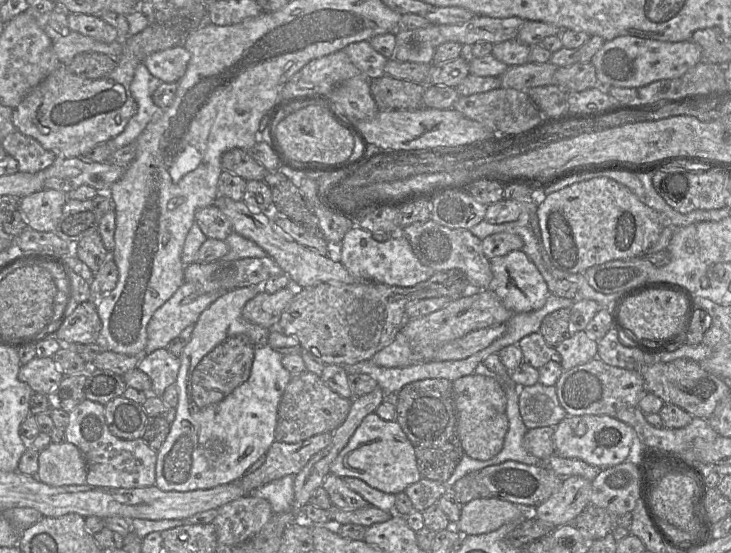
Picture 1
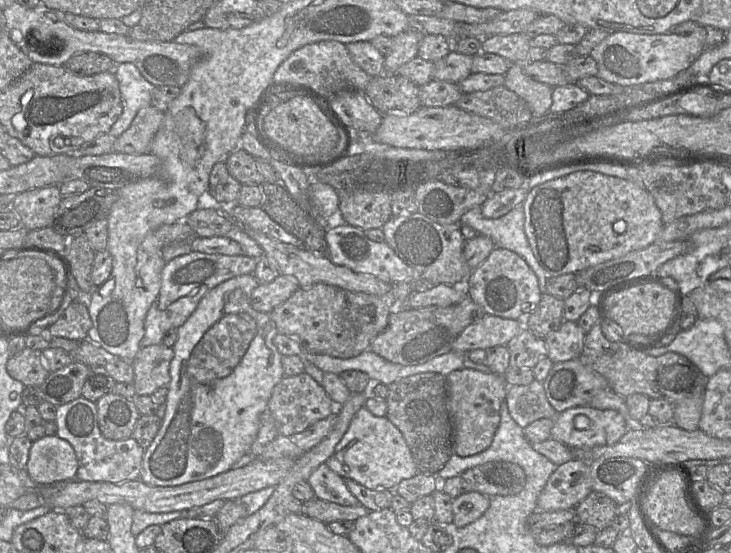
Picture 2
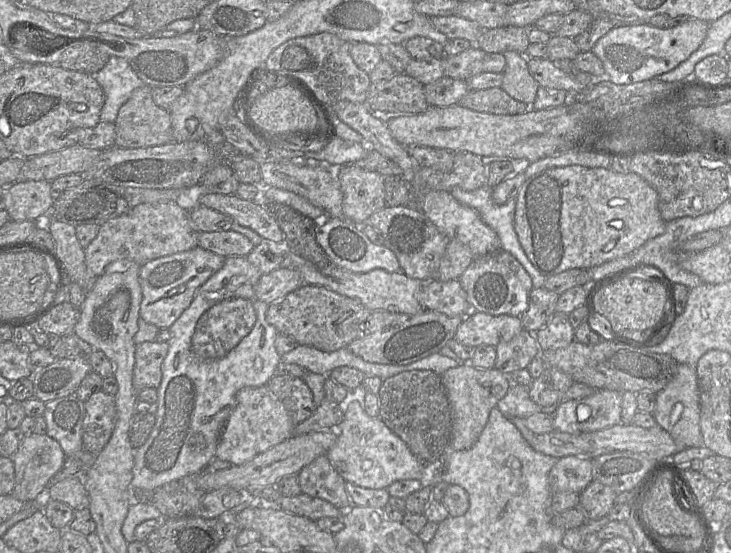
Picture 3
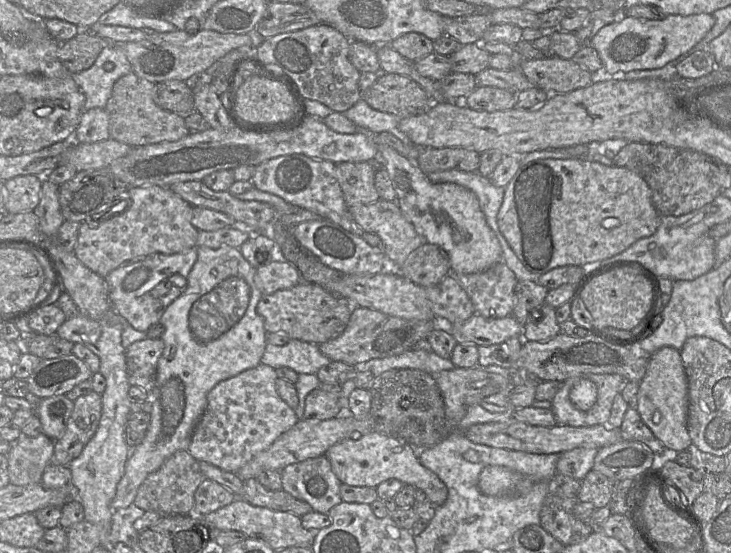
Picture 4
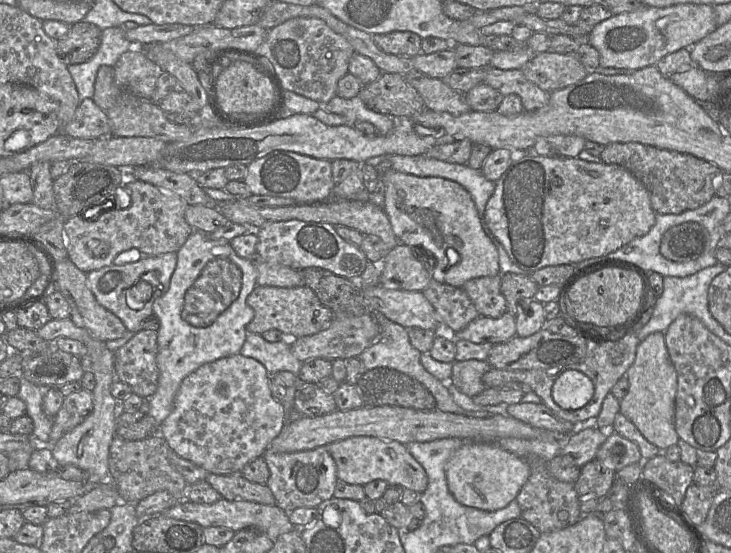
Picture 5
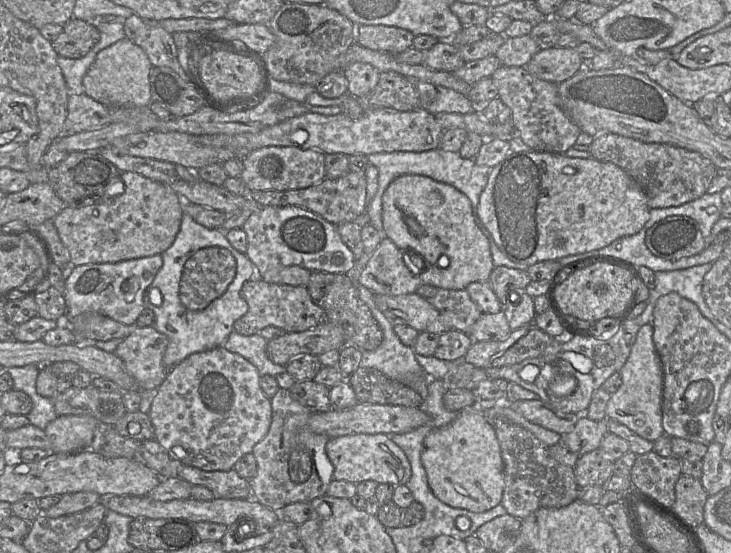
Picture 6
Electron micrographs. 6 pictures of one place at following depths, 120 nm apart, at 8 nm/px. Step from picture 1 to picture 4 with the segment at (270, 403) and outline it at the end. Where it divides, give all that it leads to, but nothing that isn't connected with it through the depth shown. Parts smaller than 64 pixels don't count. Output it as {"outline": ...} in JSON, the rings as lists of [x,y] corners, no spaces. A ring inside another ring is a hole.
{"outline":[[[197,246],[196,250],[197,260],[189,275],[187,276],[187,286],[184,292],[166,308],[160,320],[165,328],[162,335],[162,339],[164,341],[164,350],[158,360],[157,379],[155,381],[155,386],[150,393],[150,400],[153,407],[150,413],[151,422],[142,443],[134,448],[131,448],[129,457],[126,461],[125,472],[117,485],[116,494],[112,501],[113,510],[130,506],[134,502],[140,485],[144,482],[149,474],[158,470],[163,465],[163,463],[175,452],[179,450],[187,450],[193,431],[207,407],[207,397],[209,392],[219,382],[259,365],[261,363],[262,355],[265,351],[267,344],[267,332],[264,328],[264,320],[262,316],[257,313],[257,304],[263,294],[256,285],[255,268],[243,257],[240,250],[235,247],[224,246],[220,248],[209,248],[206,246]]]}

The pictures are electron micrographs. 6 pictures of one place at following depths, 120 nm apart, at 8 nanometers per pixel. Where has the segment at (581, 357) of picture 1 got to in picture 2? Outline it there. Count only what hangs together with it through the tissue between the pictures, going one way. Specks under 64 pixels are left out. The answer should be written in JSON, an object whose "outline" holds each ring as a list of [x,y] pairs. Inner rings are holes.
{"outline":[[[564,320],[561,326],[544,339],[547,357],[554,363],[577,359],[585,350],[585,332],[576,322]]]}

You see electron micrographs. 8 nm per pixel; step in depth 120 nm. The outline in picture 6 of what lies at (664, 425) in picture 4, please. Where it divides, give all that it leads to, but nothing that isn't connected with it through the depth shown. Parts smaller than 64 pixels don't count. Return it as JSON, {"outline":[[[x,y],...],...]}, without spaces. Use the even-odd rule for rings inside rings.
{"outline":[[[653,326],[640,327],[630,355],[621,368],[622,384],[614,392],[606,406],[606,418],[614,419],[640,437],[654,442],[665,432],[662,427],[663,370],[653,342]]]}

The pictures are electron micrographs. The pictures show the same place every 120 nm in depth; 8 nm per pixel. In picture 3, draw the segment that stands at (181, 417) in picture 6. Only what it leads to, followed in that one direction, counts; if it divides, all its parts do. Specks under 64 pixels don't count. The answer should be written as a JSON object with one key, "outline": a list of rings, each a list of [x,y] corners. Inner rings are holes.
{"outline":[[[267,385],[244,387],[236,395],[236,405],[222,430],[215,459],[241,465],[292,436],[294,427],[284,404]]]}

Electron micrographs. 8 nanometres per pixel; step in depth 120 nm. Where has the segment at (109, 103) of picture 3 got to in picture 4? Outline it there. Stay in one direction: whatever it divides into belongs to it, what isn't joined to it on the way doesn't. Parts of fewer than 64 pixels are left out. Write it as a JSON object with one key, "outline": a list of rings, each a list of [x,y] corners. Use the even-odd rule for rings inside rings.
{"outline":[[[107,43],[89,69],[72,74],[86,97],[84,112],[92,108],[104,109],[115,82],[131,71],[132,66],[122,47]]]}

